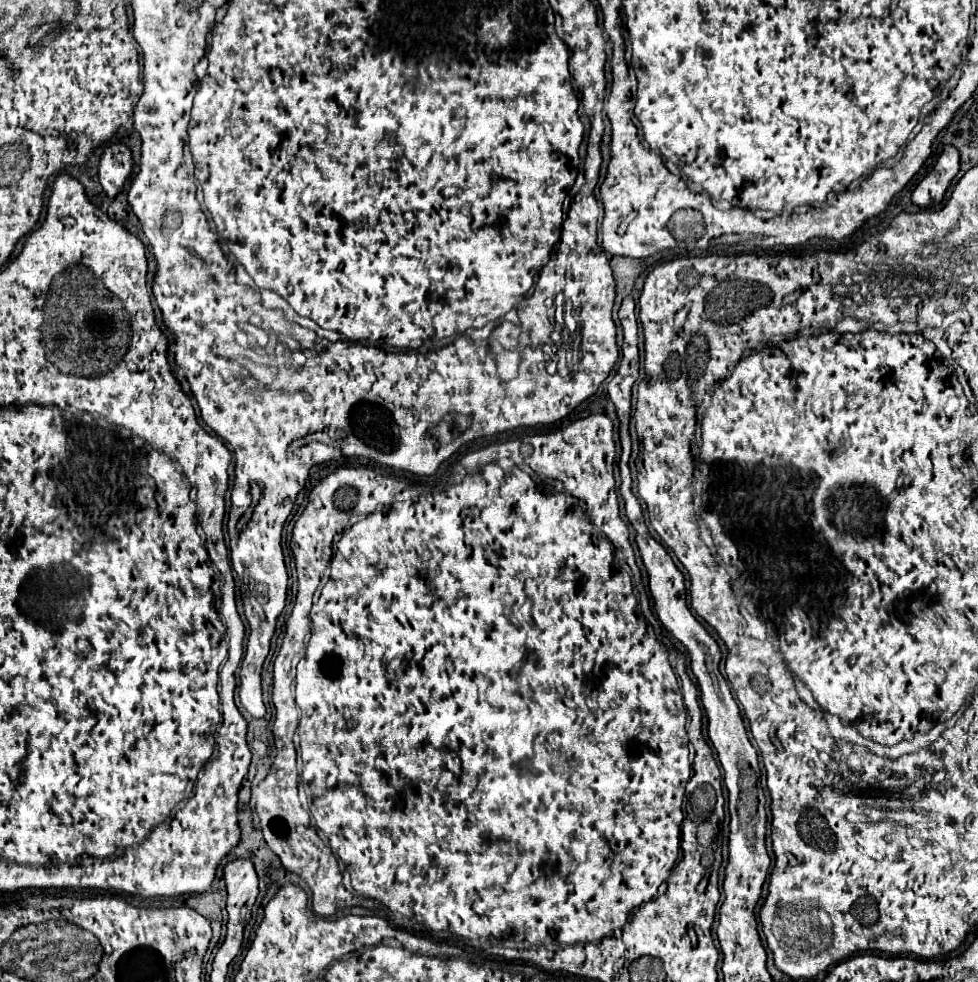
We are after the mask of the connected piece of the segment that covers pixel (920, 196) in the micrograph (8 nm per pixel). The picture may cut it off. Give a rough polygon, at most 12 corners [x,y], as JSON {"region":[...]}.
{"region":[[946,146],[934,170],[912,192],[920,208],[938,206],[960,170]]}

